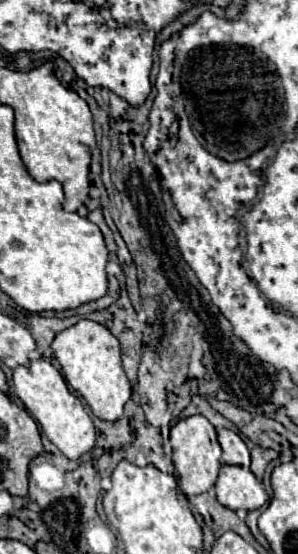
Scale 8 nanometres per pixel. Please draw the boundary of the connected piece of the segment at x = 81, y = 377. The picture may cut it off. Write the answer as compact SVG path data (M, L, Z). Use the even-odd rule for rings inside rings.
M80 320L72 328L66 328L56 334L52 342L52 350L56 360L62 366L62 374L68 384L84 396L94 416L102 420L118 420L122 416L124 404L132 396L130 382L122 370L120 362L120 342L104 324L94 320Z

